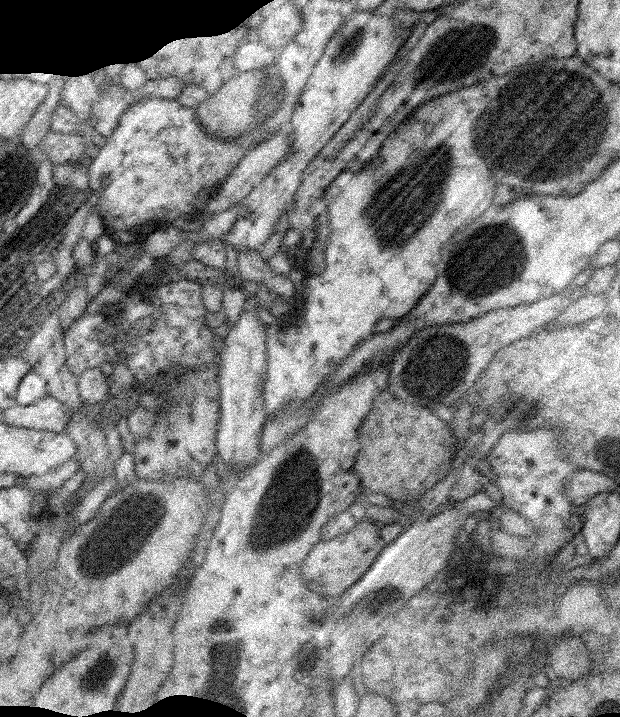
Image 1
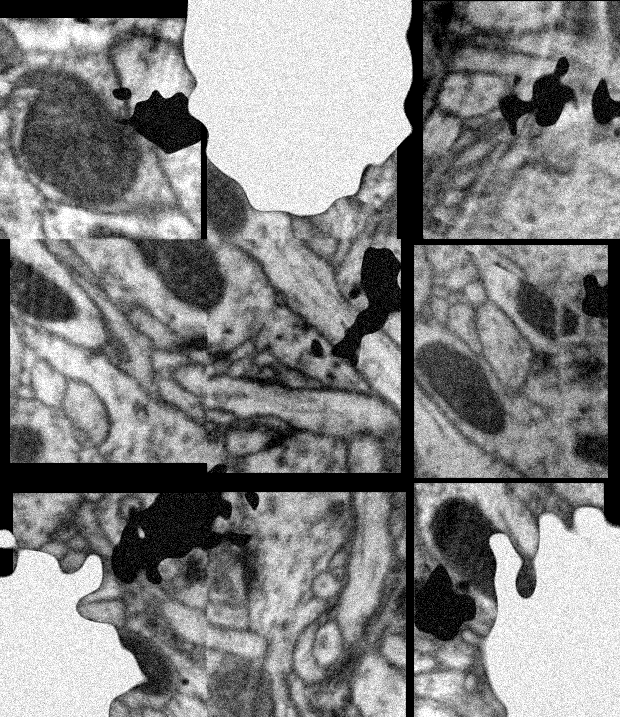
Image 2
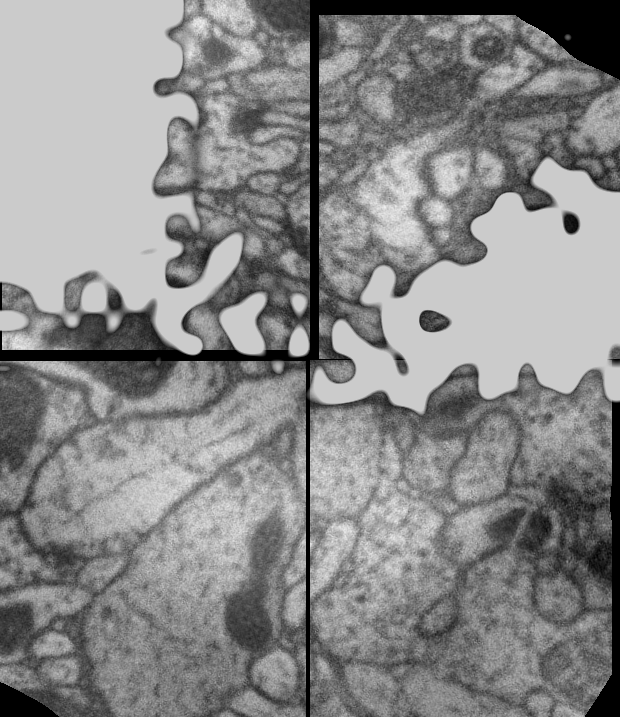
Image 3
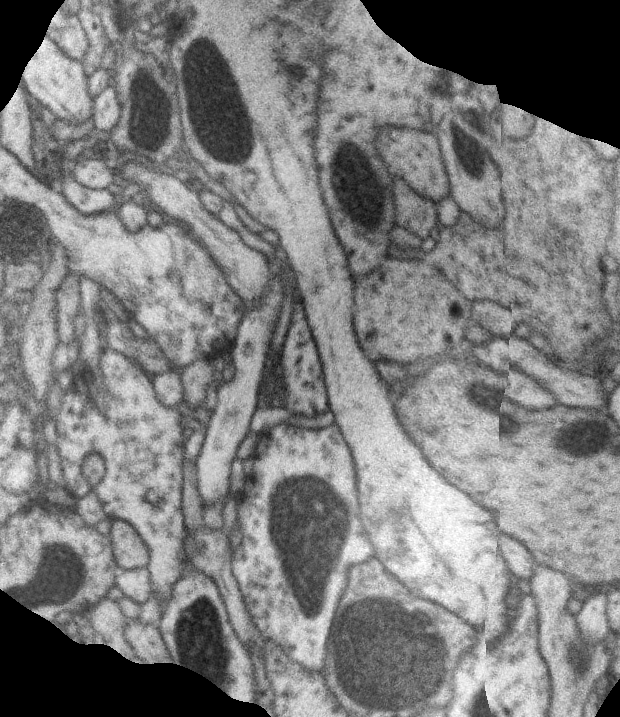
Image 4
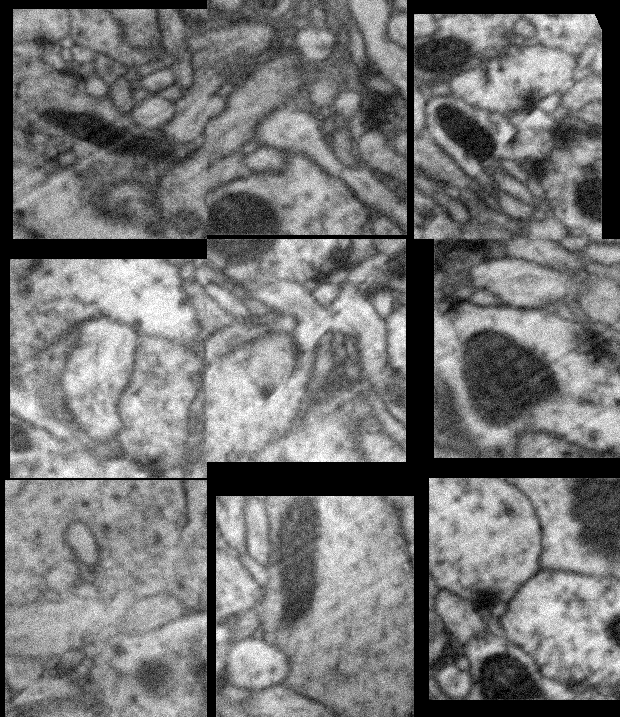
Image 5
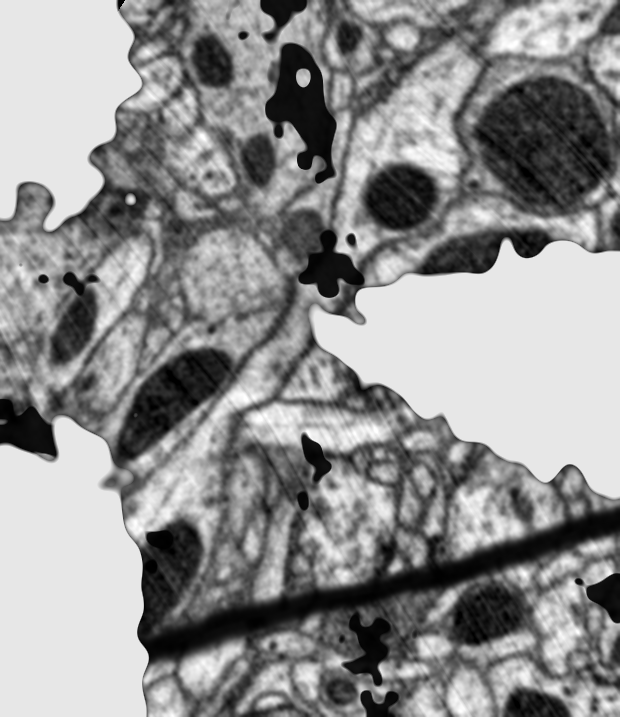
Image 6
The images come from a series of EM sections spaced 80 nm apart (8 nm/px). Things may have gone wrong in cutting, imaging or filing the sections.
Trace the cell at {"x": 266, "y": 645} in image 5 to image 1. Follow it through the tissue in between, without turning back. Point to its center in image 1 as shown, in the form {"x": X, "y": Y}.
{"x": 603, "y": 519}

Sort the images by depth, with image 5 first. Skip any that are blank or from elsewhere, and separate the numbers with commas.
5, 3, 4, 2, 6, 1

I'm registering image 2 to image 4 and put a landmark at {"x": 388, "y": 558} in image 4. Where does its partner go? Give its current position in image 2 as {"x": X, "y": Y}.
{"x": 182, "y": 196}

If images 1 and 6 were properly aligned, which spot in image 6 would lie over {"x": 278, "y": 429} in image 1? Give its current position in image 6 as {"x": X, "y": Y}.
{"x": 251, "y": 385}

